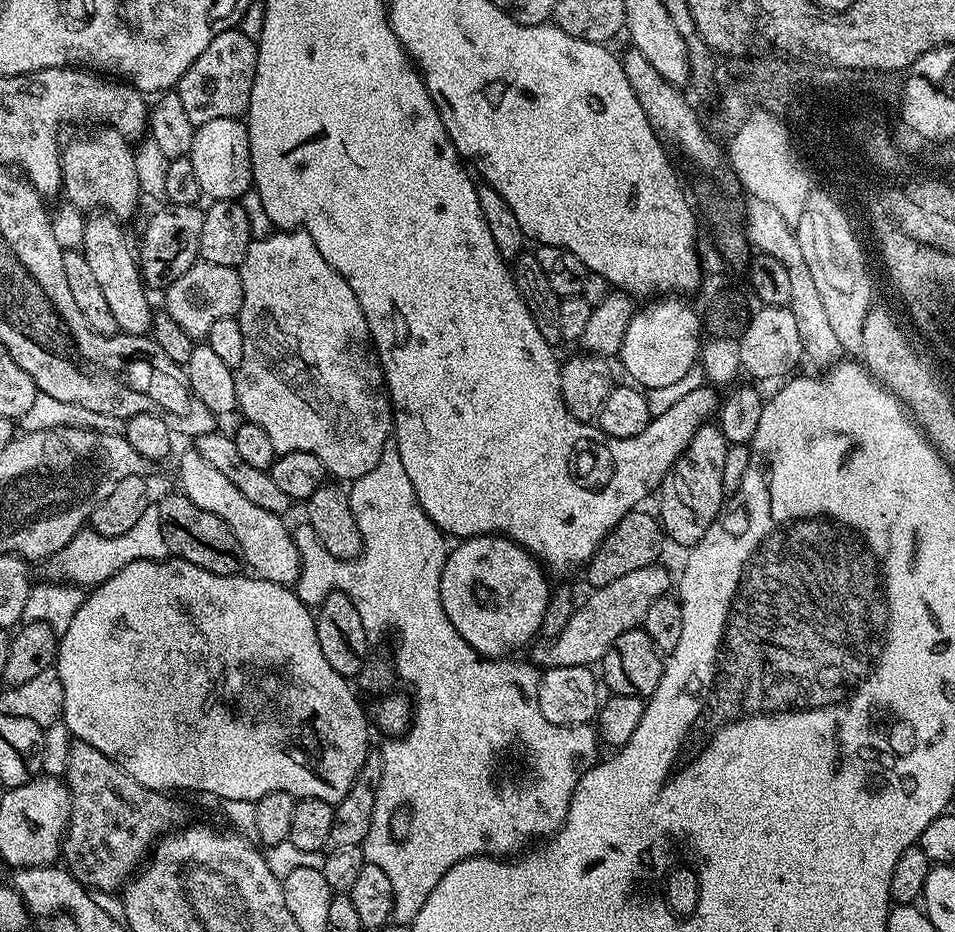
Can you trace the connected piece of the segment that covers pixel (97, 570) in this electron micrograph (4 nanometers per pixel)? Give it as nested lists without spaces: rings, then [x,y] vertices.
[[[150,506],[126,534],[103,536],[91,530],[81,530],[61,552],[47,561],[46,567],[52,571],[51,579],[56,582],[67,582],[85,590],[91,590],[96,585],[106,582],[122,566],[130,566],[130,562],[139,560],[166,560],[170,553],[166,546],[166,538],[162,538],[162,522],[159,507]]]

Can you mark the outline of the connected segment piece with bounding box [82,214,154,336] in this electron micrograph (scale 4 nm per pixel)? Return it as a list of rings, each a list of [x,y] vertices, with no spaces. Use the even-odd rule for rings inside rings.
[[[96,214],[85,226],[82,251],[91,272],[94,273],[98,287],[106,297],[106,303],[114,313],[117,329],[125,336],[147,336],[152,330],[154,307],[148,301],[144,277],[140,274],[137,253],[128,245],[128,236],[124,233],[125,225],[107,215]]]

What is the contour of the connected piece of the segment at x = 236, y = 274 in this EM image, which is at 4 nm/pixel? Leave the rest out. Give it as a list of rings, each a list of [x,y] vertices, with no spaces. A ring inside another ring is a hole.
[[[199,259],[163,293],[162,308],[174,318],[174,322],[178,322],[178,326],[182,326],[182,330],[186,330],[188,336],[204,338],[214,322],[221,318],[239,317],[243,289],[239,268],[218,266],[218,262]]]

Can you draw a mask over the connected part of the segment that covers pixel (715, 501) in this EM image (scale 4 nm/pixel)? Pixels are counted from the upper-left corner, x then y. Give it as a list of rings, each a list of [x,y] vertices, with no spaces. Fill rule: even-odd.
[[[709,422],[703,424],[694,434],[694,438],[690,438],[690,446],[686,446],[686,450],[674,462],[674,466],[666,474],[666,478],[658,489],[658,497],[660,496],[660,512],[658,511],[658,519],[661,528],[664,530],[665,537],[669,541],[672,540],[676,544],[681,544],[684,550],[691,549],[702,538],[702,534],[706,534],[706,530],[710,530],[712,523],[719,518],[720,513],[726,507],[726,493],[722,486],[722,469],[726,463],[726,450],[728,449],[728,440],[722,434],[722,430],[715,423]]]

